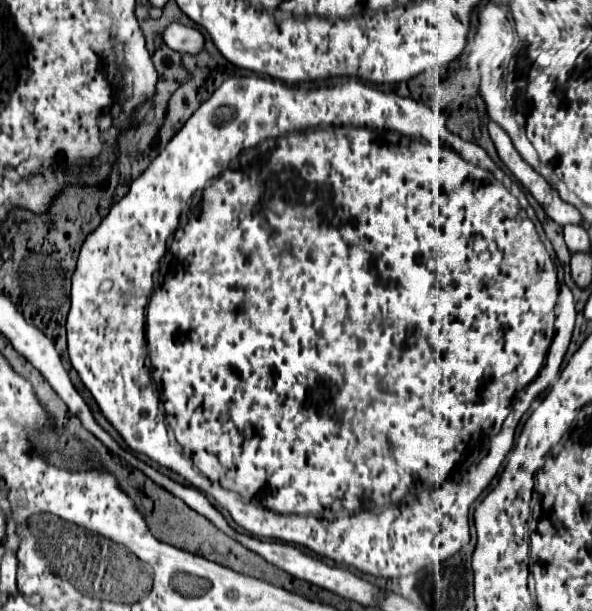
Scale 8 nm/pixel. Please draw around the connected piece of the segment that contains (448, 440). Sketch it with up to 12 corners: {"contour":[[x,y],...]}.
{"contour":[[231,76],[86,237],[130,449],[374,577],[573,293],[428,105]]}

